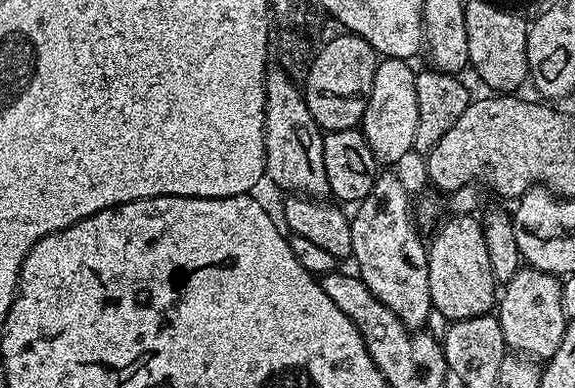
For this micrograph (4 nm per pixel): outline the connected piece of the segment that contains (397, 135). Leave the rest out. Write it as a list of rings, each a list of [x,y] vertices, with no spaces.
[[[379,59],[376,78],[372,78],[372,90],[364,100],[366,109],[362,112],[360,127],[368,146],[372,146],[372,154],[382,166],[394,166],[390,164],[414,152],[420,110],[416,103],[416,72],[410,67],[404,60]]]

